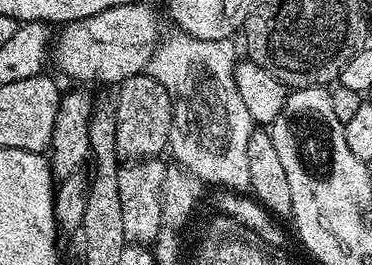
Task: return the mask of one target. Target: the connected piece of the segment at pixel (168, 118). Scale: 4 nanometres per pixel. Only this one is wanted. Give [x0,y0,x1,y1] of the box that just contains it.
[114,72,172,162]

